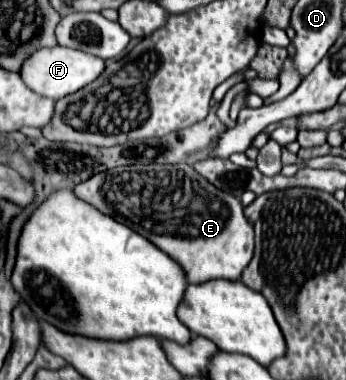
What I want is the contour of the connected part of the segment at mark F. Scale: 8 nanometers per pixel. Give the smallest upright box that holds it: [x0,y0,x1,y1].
[20,47,104,99]

